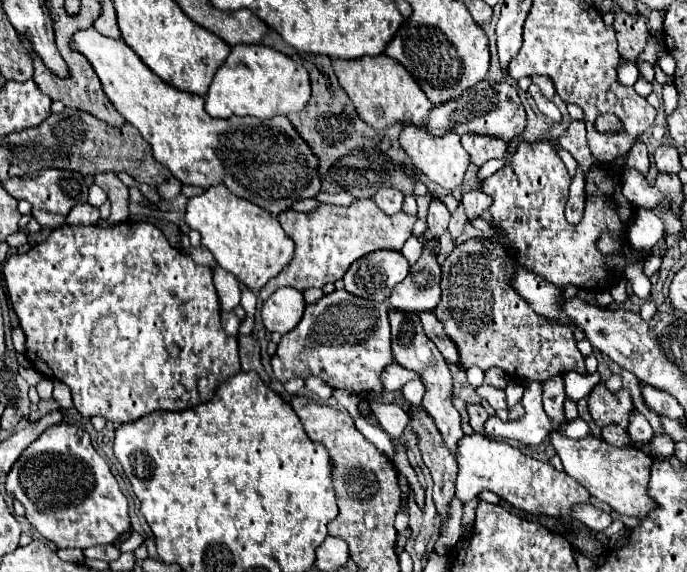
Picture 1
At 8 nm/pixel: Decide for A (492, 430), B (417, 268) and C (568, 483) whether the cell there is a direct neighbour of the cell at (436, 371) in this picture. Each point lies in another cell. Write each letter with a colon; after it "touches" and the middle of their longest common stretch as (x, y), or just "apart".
A: apart
B: touches (403, 310)
C: touches (458, 443)

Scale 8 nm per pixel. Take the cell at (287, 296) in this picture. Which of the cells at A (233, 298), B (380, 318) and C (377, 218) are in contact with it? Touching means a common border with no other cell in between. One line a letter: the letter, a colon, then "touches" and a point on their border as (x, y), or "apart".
A: apart
B: touches (298, 321)
C: touches (282, 287)

